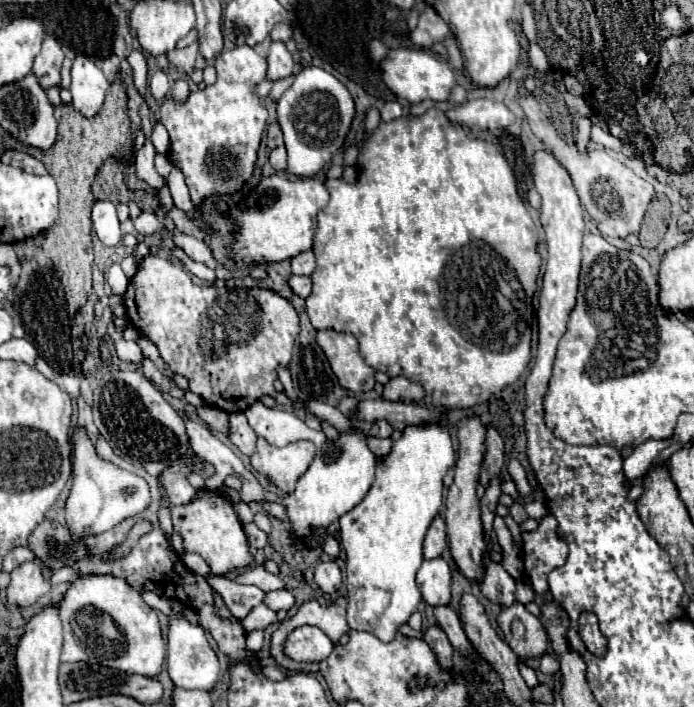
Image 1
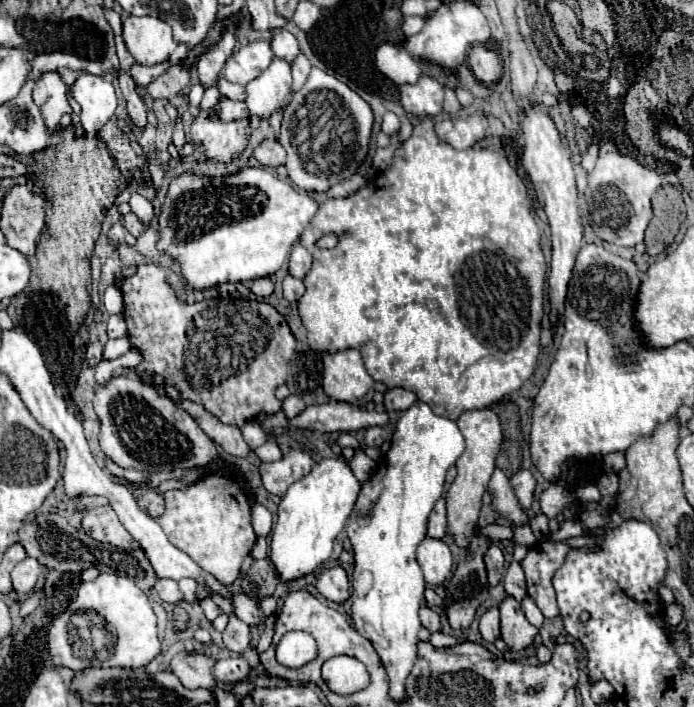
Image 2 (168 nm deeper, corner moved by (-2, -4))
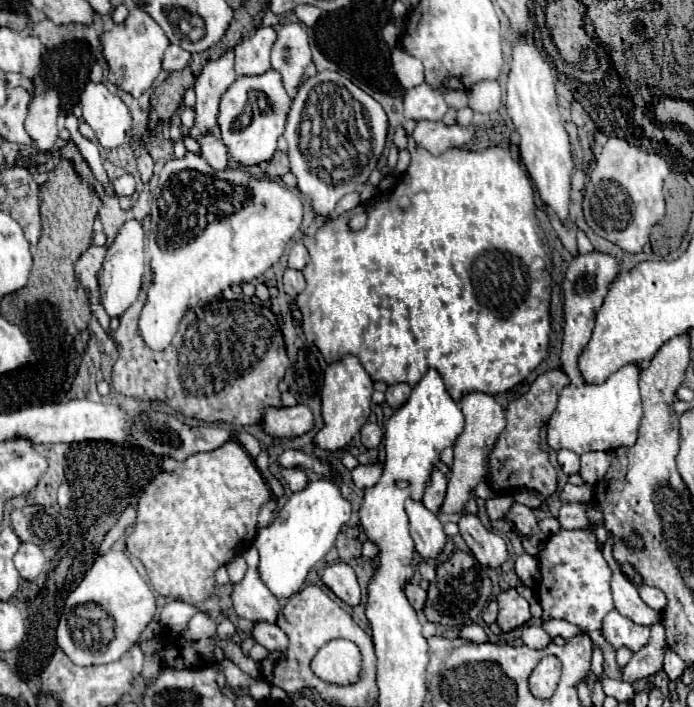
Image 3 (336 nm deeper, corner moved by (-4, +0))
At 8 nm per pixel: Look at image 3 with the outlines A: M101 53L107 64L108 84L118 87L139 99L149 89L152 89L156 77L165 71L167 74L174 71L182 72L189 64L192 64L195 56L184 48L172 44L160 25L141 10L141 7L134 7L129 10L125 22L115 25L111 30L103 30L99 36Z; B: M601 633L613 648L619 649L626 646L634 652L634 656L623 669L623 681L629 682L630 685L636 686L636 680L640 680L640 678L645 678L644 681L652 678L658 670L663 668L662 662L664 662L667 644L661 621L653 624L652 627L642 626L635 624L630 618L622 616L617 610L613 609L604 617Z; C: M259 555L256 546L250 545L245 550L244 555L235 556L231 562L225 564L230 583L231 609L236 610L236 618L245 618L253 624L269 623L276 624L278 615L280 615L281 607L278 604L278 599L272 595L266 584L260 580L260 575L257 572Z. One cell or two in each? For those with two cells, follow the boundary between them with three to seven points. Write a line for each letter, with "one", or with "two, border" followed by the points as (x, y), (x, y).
A: two, border (171, 43), (165, 48), (162, 55), (160, 64), (163, 70)
B: two, border (650, 627), (647, 641), (635, 653)
C: two, border (244, 555), (245, 573), (238, 583), (230, 586)

